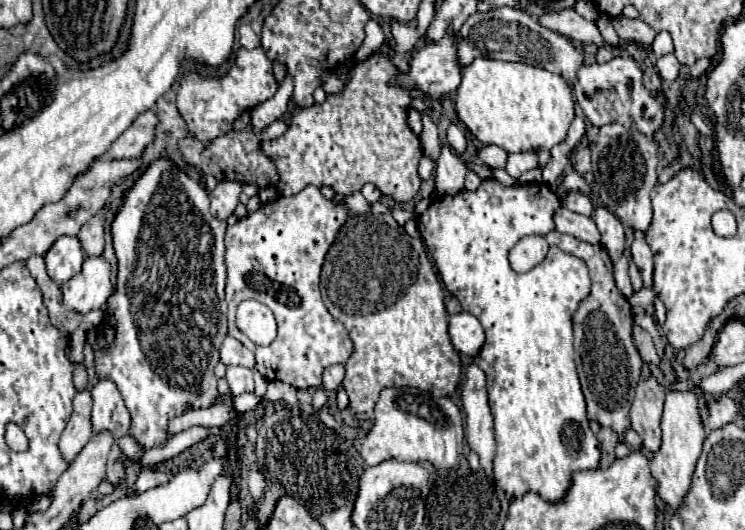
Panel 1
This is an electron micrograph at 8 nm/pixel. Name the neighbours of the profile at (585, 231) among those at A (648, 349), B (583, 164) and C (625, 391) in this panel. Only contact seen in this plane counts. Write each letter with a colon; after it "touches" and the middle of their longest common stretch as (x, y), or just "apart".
A: apart
B: apart
C: touches (576, 237)

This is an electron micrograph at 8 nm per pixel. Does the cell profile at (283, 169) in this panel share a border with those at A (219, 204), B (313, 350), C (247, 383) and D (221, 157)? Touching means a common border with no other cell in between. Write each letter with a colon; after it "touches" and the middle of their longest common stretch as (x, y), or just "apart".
A: apart
B: touches (301, 190)
C: apart
D: touches (269, 157)

